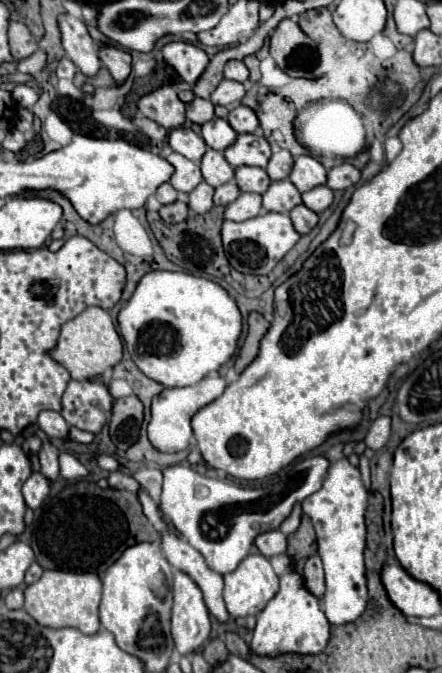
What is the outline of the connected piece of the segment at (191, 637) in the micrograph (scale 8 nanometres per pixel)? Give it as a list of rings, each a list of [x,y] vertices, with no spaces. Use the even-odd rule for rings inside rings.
[[[176,572],[172,590],[172,638],[176,650],[186,656],[198,650],[210,636],[210,614],[206,612],[200,588],[188,574]]]

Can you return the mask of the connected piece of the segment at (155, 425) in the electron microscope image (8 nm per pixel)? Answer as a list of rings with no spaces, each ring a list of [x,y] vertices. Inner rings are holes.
[[[208,374],[204,380],[200,380],[194,386],[184,386],[184,388],[164,388],[158,396],[152,398],[152,418],[148,424],[148,440],[150,444],[160,450],[160,452],[180,452],[188,448],[190,438],[192,438],[192,428],[190,420],[192,416],[212,400],[216,400],[226,388],[226,380],[218,374]]]

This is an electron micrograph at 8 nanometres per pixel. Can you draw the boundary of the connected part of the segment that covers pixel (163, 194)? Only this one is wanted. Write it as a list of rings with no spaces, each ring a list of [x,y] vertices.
[[[164,182],[164,184],[160,184],[160,188],[156,190],[156,198],[158,198],[160,204],[172,204],[172,202],[176,202],[178,192],[176,192],[168,182]]]

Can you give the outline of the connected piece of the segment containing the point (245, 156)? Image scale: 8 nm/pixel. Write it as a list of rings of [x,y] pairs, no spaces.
[[[238,134],[234,144],[224,150],[224,158],[232,168],[238,166],[260,166],[266,168],[270,160],[270,146],[264,136]]]

